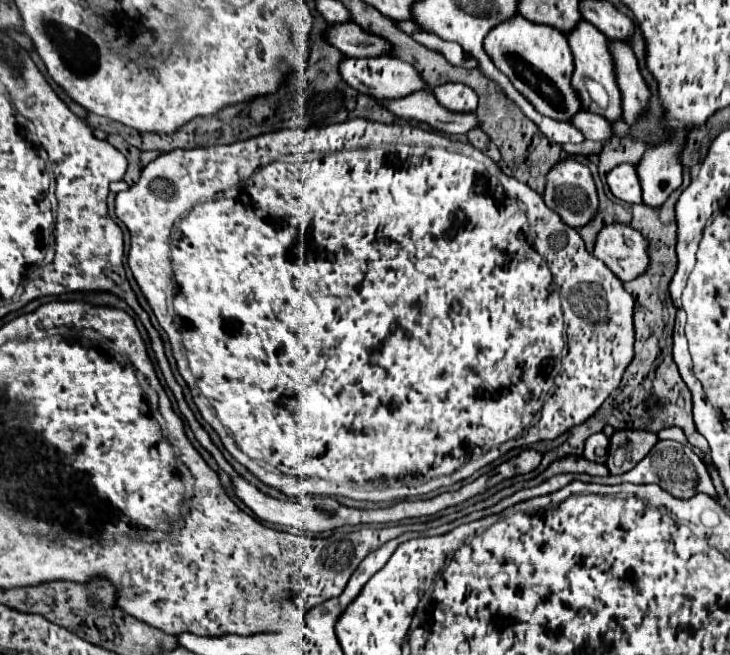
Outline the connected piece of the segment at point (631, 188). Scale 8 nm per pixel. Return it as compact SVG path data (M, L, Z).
M620 164L618 168L612 168L608 172L606 180L608 180L608 186L616 198L620 198L628 204L642 202L642 190L640 190L640 182L638 182L634 166Z

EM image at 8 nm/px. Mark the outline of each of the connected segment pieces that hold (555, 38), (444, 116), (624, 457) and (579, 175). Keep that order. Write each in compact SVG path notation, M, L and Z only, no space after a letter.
M514 14L514 18L508 18L486 34L484 50L494 66L504 76L508 76L512 86L522 92L540 114L568 122L570 116L578 112L580 102L576 92L570 88L570 74L574 70L572 52L566 36L560 30L550 30L550 26L538 26L536 22L526 22L526 18Z
M418 92L418 94L408 94L406 98L392 98L378 102L398 118L426 122L444 134L466 134L468 130L478 126L474 112L472 114L450 112L438 104L432 92Z
M616 430L610 436L610 450L606 468L612 474L622 474L634 468L648 450L656 444L658 436L654 432L646 430Z
M572 156L556 162L550 168L550 172L546 174L546 188L544 188L542 198L544 198L546 206L550 206L572 228L580 228L580 226L588 224L598 210L598 194L596 194L592 174L584 164L580 164Z

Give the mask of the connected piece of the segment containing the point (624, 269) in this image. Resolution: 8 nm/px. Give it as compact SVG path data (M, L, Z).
M606 224L596 238L594 252L622 282L634 280L648 266L646 240L630 224Z

